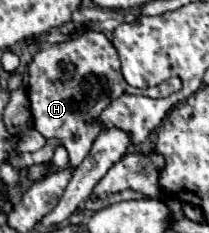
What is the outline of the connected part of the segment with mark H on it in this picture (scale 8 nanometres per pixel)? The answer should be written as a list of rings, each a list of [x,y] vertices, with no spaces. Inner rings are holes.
[[[88,31],[82,37],[68,43],[58,43],[58,45],[50,45],[48,49],[40,49],[32,57],[32,65],[26,81],[26,95],[30,99],[34,129],[40,131],[44,137],[60,139],[62,145],[68,149],[72,167],[80,165],[80,161],[88,155],[88,149],[92,147],[92,141],[102,133],[102,127],[98,123],[88,125],[86,119],[88,117],[98,119],[100,111],[108,105],[108,101],[114,101],[126,91],[136,95],[150,95],[150,97],[168,97],[180,89],[182,89],[182,81],[178,77],[172,77],[168,81],[162,81],[162,85],[146,87],[146,89],[136,89],[128,85],[122,77],[116,49],[106,39],[106,35],[96,31]],[[60,61],[74,63],[76,75],[64,73]]]

